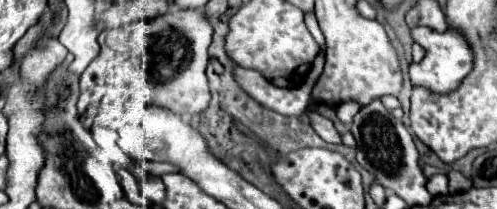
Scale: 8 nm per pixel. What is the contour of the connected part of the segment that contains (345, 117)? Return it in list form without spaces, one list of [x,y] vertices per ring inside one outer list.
[[[348,100],[348,102],[342,102],[340,106],[338,106],[338,110],[336,110],[336,114],[338,114],[338,118],[346,124],[346,126],[350,126],[350,122],[352,122],[352,118],[354,118],[354,114],[360,110],[360,104],[356,102],[356,100]]]

